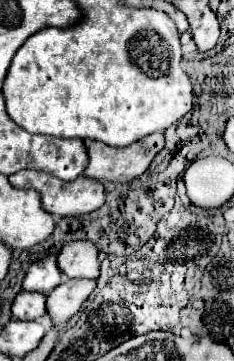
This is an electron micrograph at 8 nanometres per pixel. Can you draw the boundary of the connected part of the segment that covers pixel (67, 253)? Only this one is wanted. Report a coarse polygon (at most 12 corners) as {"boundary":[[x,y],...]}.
{"boundary":[[71,241],[59,251],[59,269],[69,277],[99,277],[93,241]]}

